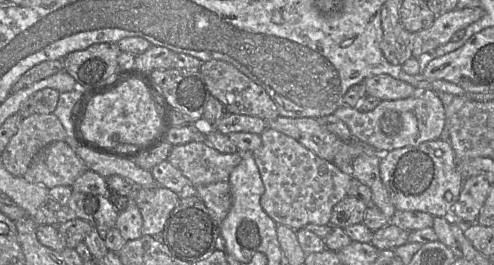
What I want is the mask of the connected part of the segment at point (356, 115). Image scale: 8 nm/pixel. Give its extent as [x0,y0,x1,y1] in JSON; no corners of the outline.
[333,89,445,154]

